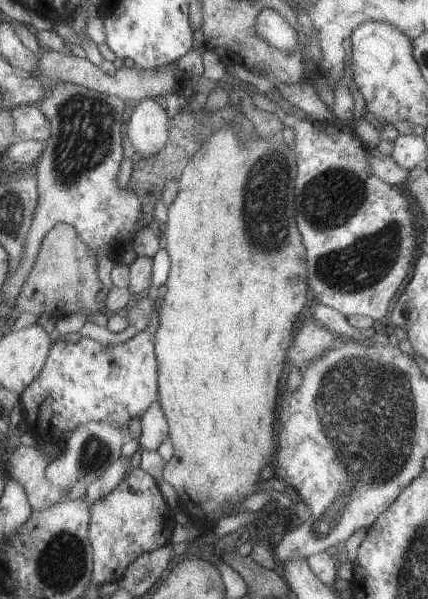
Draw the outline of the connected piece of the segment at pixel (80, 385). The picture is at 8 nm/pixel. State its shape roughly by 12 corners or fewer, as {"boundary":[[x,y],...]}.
{"boundary":[[147,330],[57,340],[20,395],[25,432],[127,428],[158,401]]}

